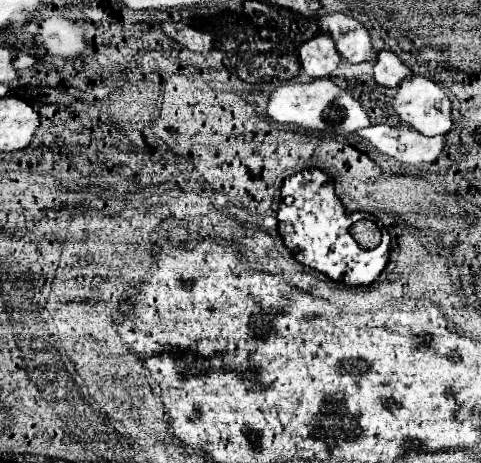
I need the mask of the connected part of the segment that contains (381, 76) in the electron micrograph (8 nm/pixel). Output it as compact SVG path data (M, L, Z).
M378 52L376 62L372 66L372 78L376 84L386 88L396 88L406 76L410 76L410 70L400 62L400 58L394 52Z

